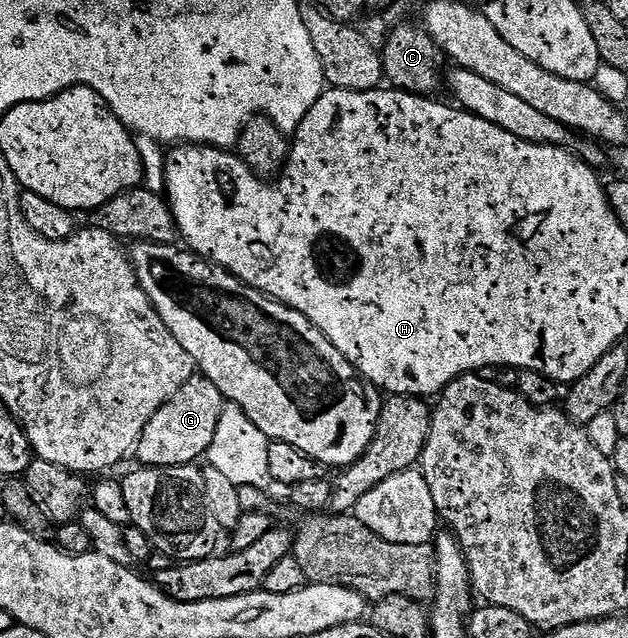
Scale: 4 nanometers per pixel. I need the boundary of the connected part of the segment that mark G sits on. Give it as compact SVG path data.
M195 376L188 379L178 391L154 413L152 420L144 428L136 447L139 463L142 466L189 466L197 463L198 457L205 455L212 444L212 436L216 436L218 416L222 412L224 399L212 380Z

